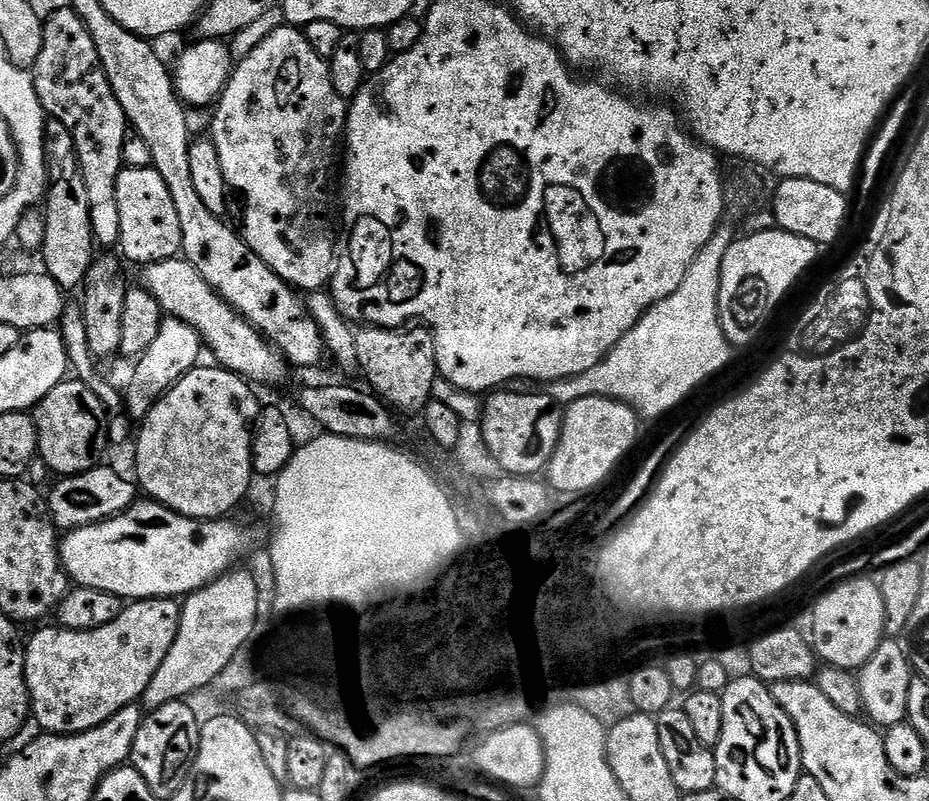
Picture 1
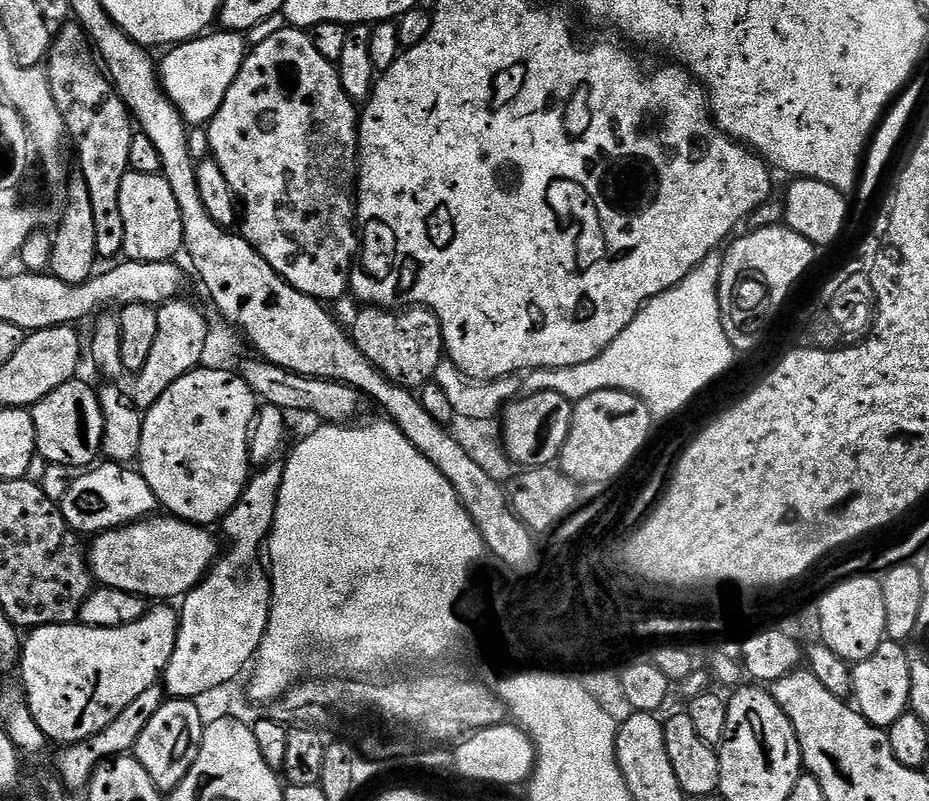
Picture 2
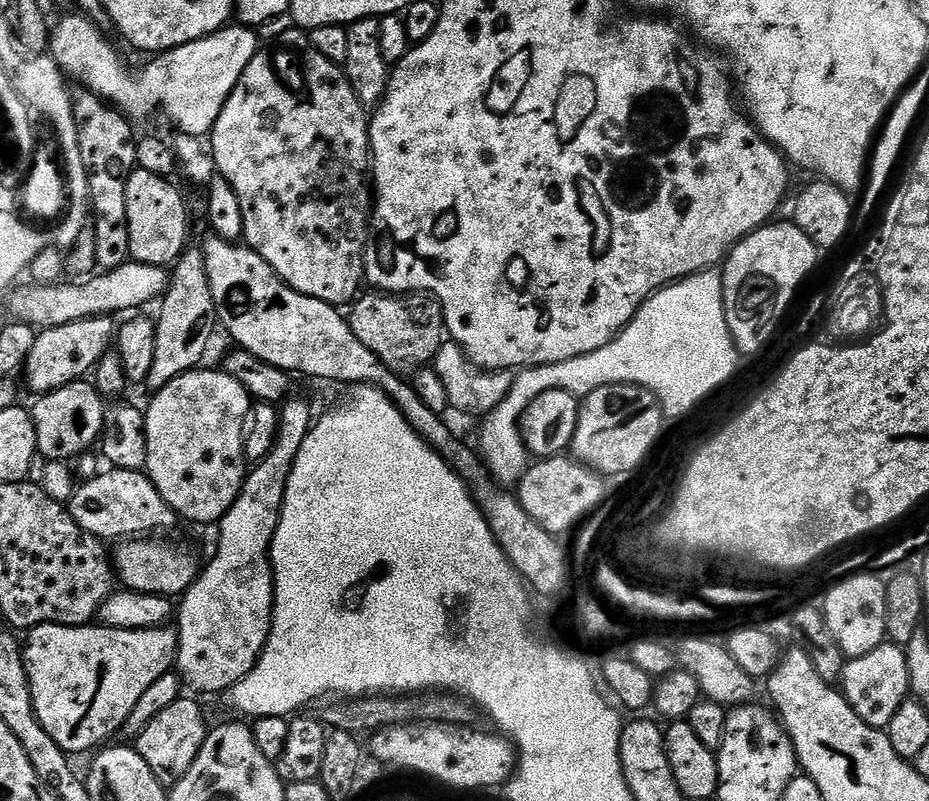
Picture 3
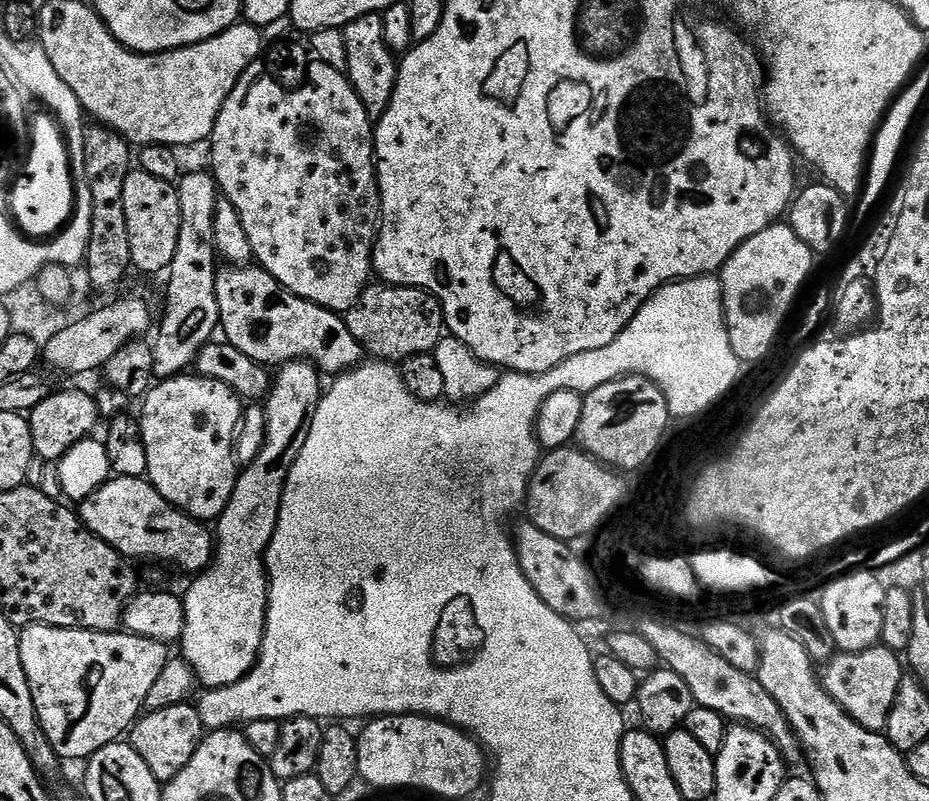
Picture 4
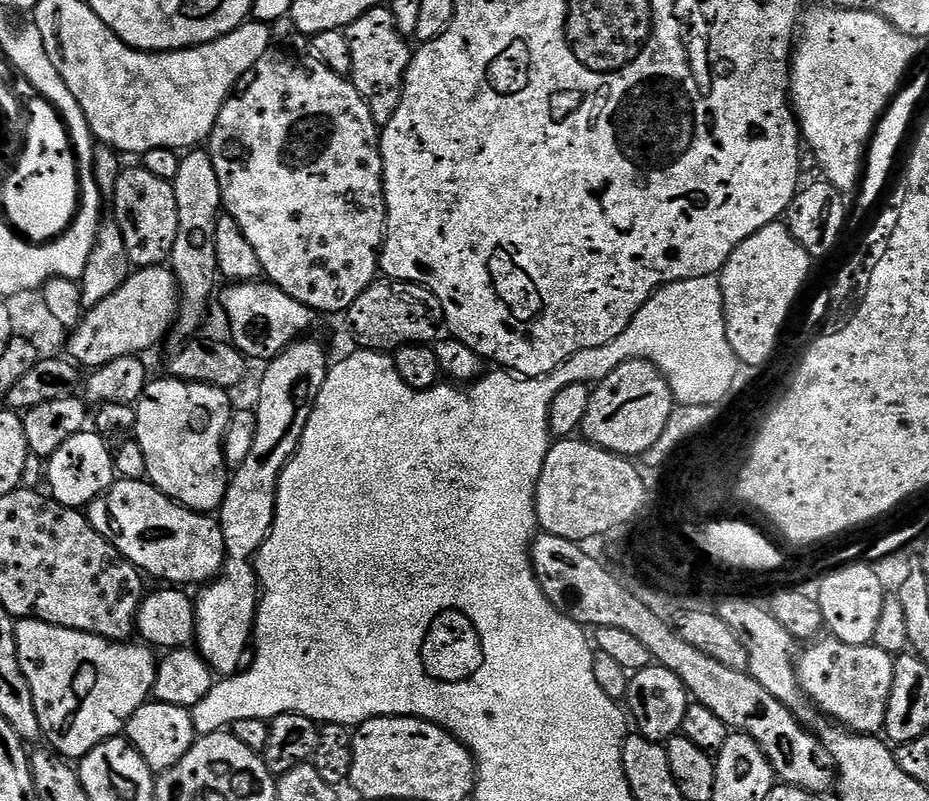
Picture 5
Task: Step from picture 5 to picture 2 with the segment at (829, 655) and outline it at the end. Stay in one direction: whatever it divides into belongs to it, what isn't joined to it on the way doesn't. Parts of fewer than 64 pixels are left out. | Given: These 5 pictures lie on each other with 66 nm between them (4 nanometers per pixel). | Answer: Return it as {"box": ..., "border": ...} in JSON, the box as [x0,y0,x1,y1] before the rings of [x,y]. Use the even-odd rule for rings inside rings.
{"box":[851,639,912,730],"border":[[[885,639],[884,643],[878,646],[878,650],[874,650],[874,654],[870,658],[855,661],[855,663],[851,665],[851,699],[854,701],[855,707],[859,712],[876,728],[887,730],[894,722],[898,722],[898,718],[902,718],[905,712],[909,711],[910,666],[912,665],[912,660],[904,648],[907,647],[905,647],[903,643]]]}

